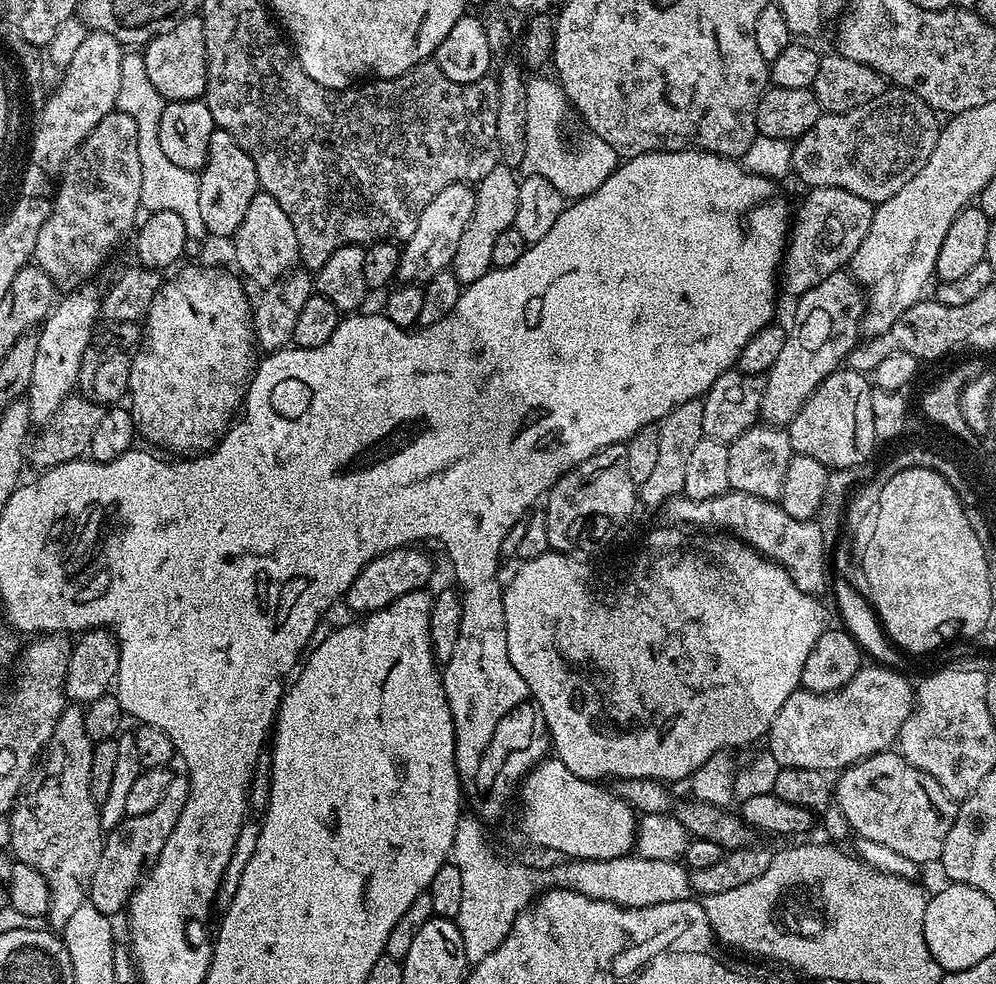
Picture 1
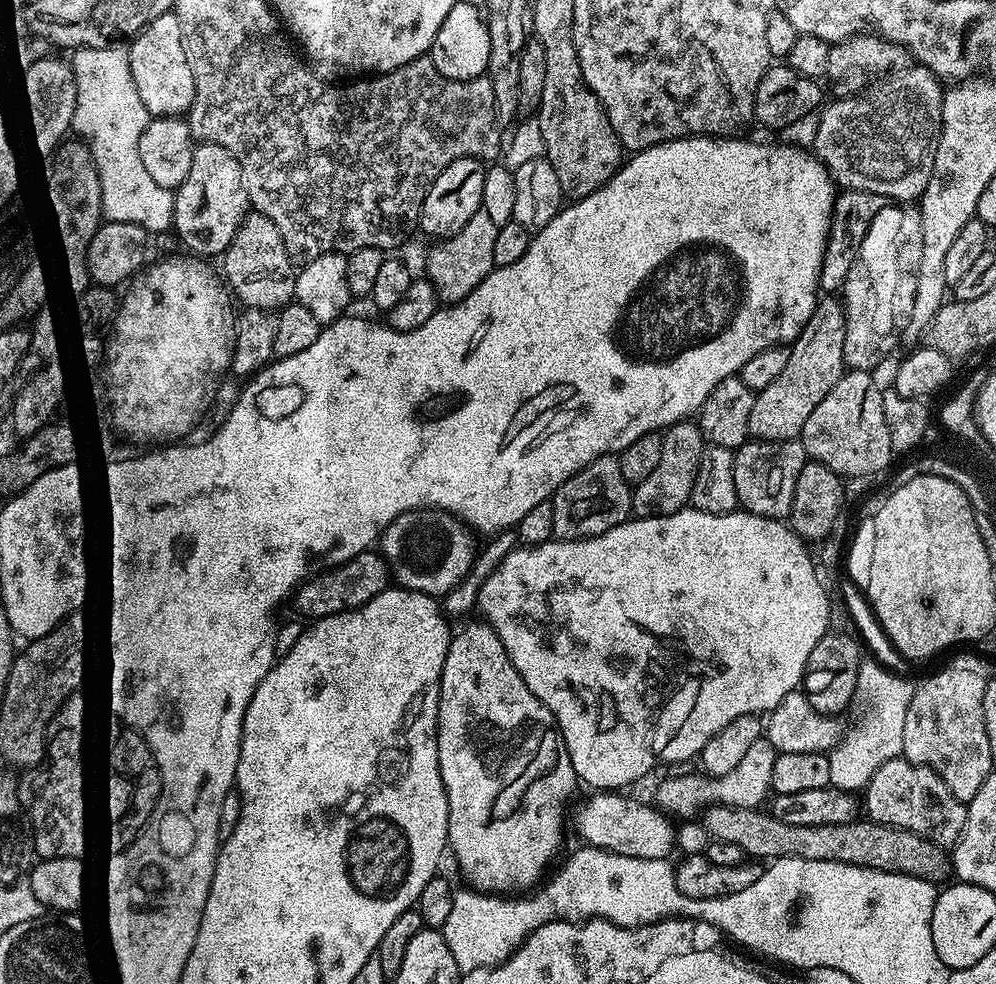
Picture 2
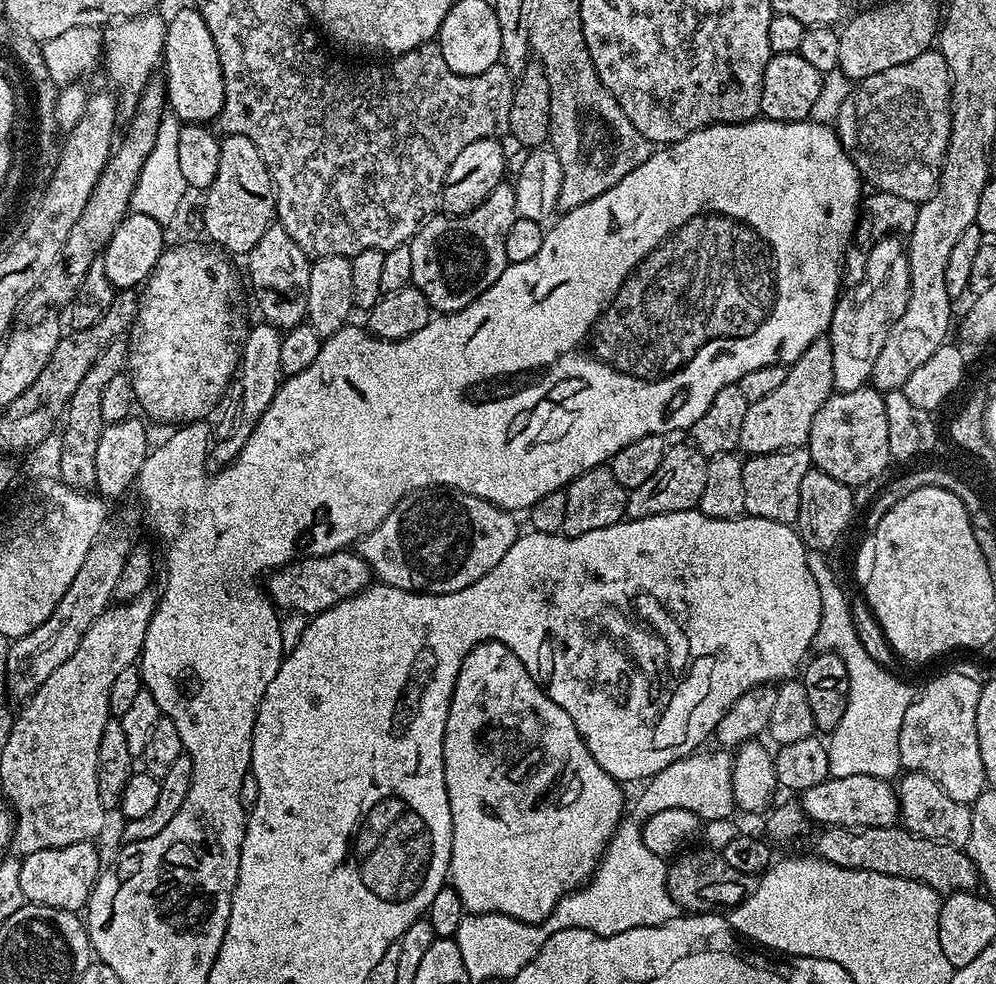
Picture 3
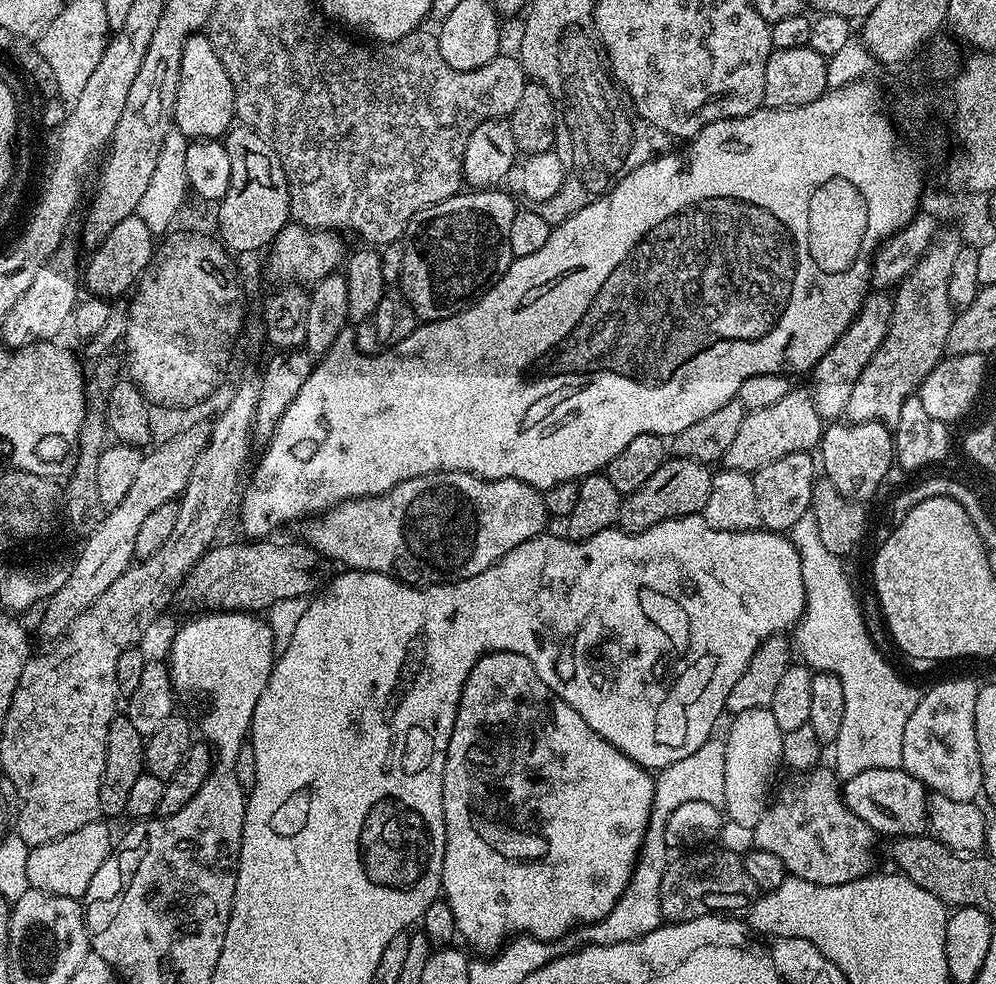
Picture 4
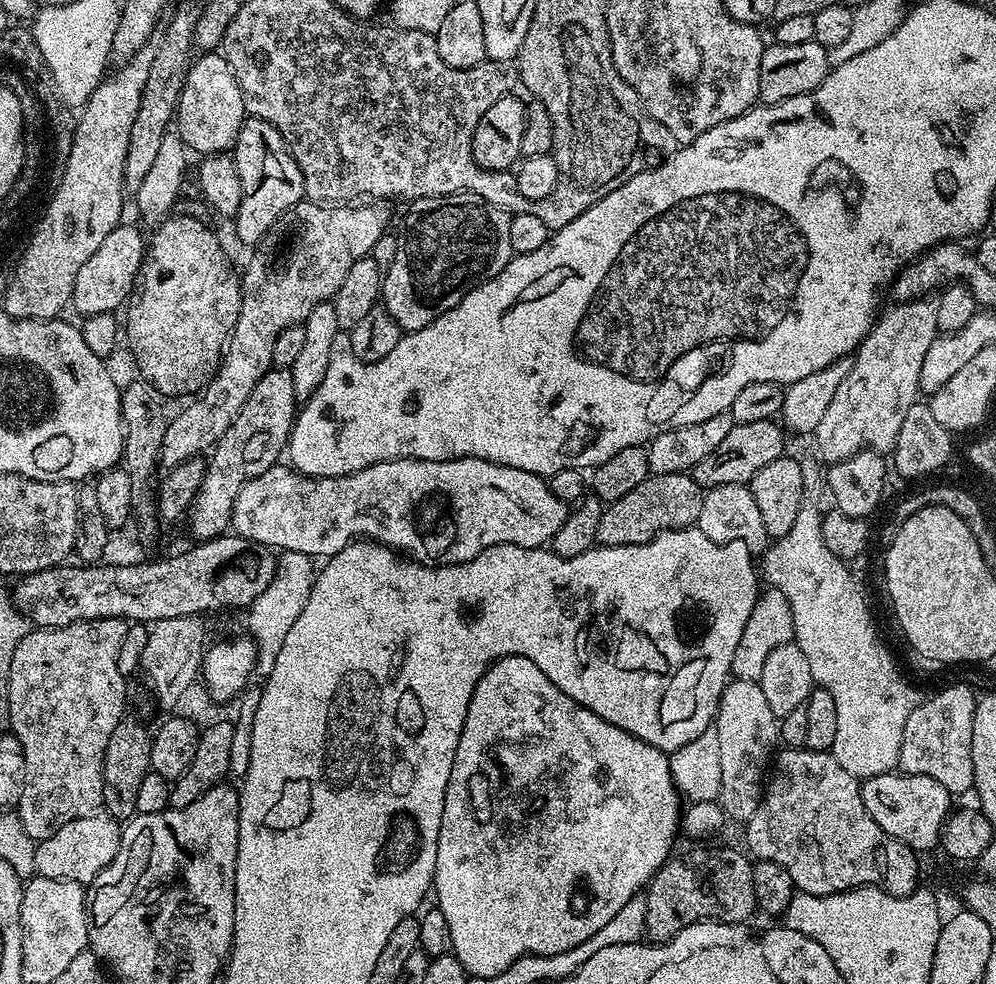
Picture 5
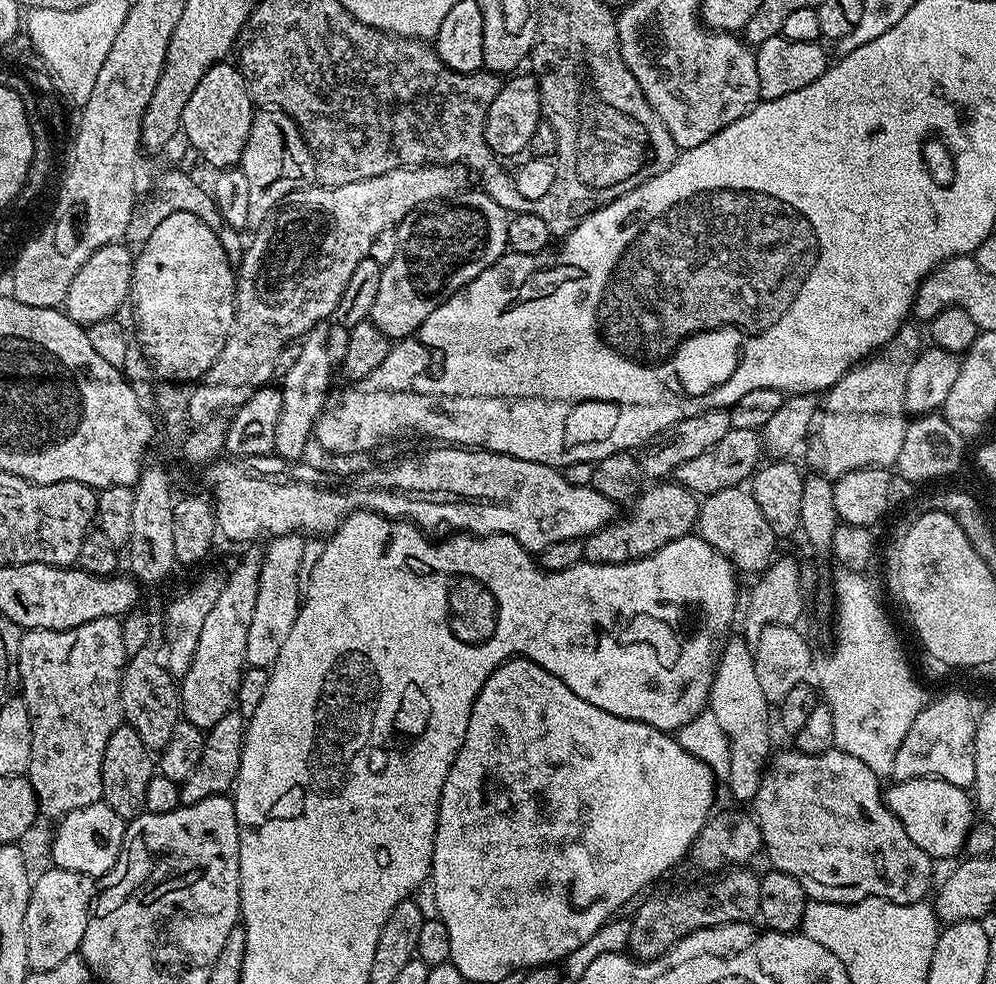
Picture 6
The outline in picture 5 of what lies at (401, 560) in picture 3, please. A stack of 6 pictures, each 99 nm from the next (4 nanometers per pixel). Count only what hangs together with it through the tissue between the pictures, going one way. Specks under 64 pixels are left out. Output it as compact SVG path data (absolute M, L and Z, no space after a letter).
M458 456L455 460L409 460L397 458L394 460L383 460L372 464L369 468L363 468L353 472L350 476L303 476L296 480L296 500L292 500L292 476L288 476L292 470L290 467L286 472L272 472L272 476L264 475L264 480L254 477L248 481L248 535L247 540L253 544L263 544L269 550L283 550L284 552L298 552L311 558L327 558L338 554L348 544L353 543L357 538L370 540L383 544L385 548L395 550L403 554L407 559L414 560L418 564L430 564L439 566L442 564L461 564L467 560L478 558L478 554L486 548L498 548L511 546L513 548L526 548L536 550L539 544L547 545L554 534L566 522L570 511L569 505L561 501L553 494L549 481L542 476L536 476L526 470L518 470L514 466L495 464L489 460L483 460L477 456Z

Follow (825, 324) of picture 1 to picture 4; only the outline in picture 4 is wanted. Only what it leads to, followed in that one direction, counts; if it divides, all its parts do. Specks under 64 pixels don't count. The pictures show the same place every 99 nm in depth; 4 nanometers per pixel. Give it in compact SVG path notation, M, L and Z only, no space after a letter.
M793 387L792 391L774 402L774 406L745 415L738 435L726 449L723 467L751 474L762 470L762 466L770 466L770 462L778 462L778 458L786 458L786 454L811 453L820 443L821 431L822 421L812 401L811 391L807 387Z

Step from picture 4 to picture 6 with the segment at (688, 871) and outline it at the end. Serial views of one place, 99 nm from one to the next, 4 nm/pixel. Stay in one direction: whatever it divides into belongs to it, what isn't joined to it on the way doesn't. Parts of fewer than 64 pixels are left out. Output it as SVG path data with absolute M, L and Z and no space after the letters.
M740 866L719 878L705 879L708 881L697 888L680 888L677 892L660 892L650 897L637 910L628 932L631 955L640 962L657 960L691 932L751 921L751 916L755 917L760 910L760 876L748 870Z

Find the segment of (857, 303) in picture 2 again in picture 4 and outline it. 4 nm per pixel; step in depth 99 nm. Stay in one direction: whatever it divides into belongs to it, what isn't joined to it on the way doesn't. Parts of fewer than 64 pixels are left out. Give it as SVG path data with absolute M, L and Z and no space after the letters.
M884 290L873 291L864 297L864 304L848 329L837 338L834 346L830 346L830 350L826 350L826 354L822 354L810 373L812 401L821 421L832 422L844 416L846 402L850 402L850 393L854 391L854 382L858 382L858 377L862 375L862 370L866 370L870 358L874 358L878 346L882 346L891 317L892 296Z

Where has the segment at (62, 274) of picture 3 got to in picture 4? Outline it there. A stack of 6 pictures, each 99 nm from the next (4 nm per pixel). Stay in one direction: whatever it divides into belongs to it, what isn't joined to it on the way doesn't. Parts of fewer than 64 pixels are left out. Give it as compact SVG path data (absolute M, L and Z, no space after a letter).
M148 46L141 69L127 91L125 109L122 110L118 126L115 127L108 146L110 156L102 168L82 228L82 240L90 250L101 244L106 234L110 234L124 218L135 215L140 199L156 169L163 139L174 124L174 105L181 81L182 58L178 58L176 66L172 66L170 62L166 62L164 50L156 50L154 56L156 58L152 58L152 47Z

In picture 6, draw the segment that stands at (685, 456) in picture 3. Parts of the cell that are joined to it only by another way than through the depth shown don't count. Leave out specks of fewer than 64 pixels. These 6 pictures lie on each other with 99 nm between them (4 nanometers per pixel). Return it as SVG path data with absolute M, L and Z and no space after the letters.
M683 483L656 484L637 498L633 516L623 516L605 524L602 529L605 540L602 560L605 564L629 564L631 560L641 560L662 550L662 546L689 535L700 519L700 500Z

